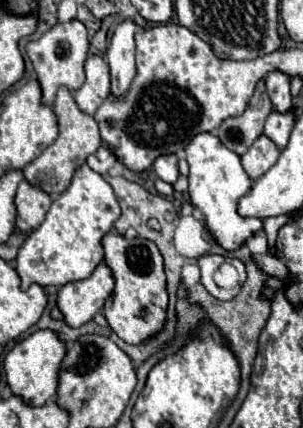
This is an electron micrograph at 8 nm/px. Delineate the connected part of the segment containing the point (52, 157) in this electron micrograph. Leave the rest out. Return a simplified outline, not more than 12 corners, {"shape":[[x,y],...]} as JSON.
{"shape":[[67,87],[51,105],[59,137],[23,169],[31,185],[63,193],[101,147],[95,119]]}

